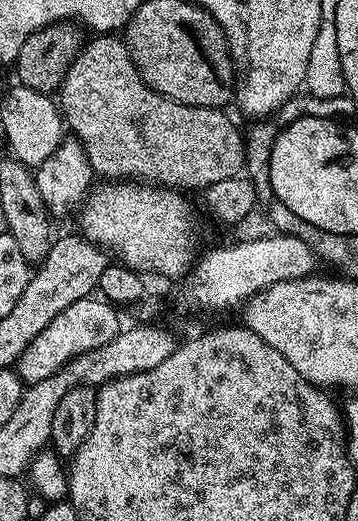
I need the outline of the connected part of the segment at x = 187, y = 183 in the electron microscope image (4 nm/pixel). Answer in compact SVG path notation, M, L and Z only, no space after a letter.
M95 36L91 43L89 41L80 49L75 59L72 60L71 67L67 70L67 74L63 77L57 91L57 105L62 113L63 121L66 129L70 131L73 137L85 148L85 156L89 160L92 171L96 175L99 174L103 180L138 180L143 184L154 184L159 188L174 188L179 192L188 192L187 190L199 190L217 184L217 180L229 180L230 178L240 177L239 170L245 163L245 138L235 127L235 122L229 115L223 114L222 109L213 106L186 106L180 102L169 100L165 95L159 94L156 90L152 90L150 86L144 82L143 78L137 72L137 68L131 59L131 53L127 51L126 41L119 36Z

